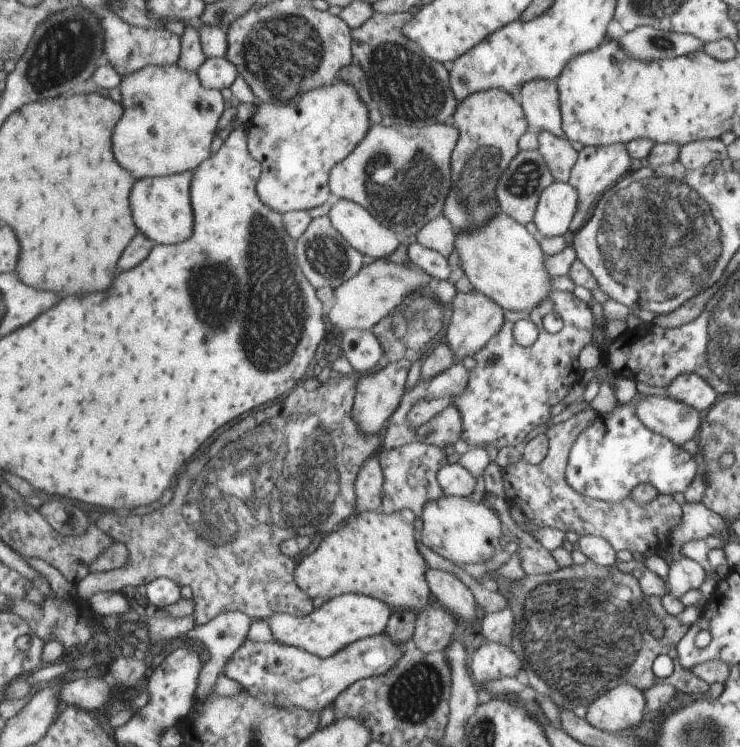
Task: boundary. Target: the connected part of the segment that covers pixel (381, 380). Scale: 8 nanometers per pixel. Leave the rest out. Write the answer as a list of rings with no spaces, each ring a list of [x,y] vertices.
[[[403,359],[400,362],[390,362],[385,368],[368,375],[355,375],[358,382],[358,392],[355,393],[354,414],[364,434],[382,433],[388,418],[394,414],[405,392],[406,377],[411,367],[411,360]]]

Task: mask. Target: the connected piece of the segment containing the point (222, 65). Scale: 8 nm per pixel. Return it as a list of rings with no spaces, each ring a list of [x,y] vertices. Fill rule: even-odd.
[[[228,57],[207,59],[199,70],[204,86],[218,90],[232,86],[239,74],[240,68]]]

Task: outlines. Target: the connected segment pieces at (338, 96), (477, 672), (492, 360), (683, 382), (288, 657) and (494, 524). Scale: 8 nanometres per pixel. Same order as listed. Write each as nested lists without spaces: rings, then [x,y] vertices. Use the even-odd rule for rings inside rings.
[[[334,82],[282,102],[260,103],[258,111],[249,123],[251,131],[251,151],[263,161],[264,174],[259,180],[259,193],[264,202],[281,215],[291,211],[309,211],[324,204],[328,198],[328,174],[330,168],[342,162],[358,148],[368,130],[368,110],[356,86],[351,83]]]
[[[489,641],[472,654],[469,672],[474,683],[484,684],[500,678],[516,677],[522,668],[523,661],[511,646]]]
[[[559,289],[552,292],[542,305],[531,310],[530,319],[539,332],[534,344],[527,347],[517,344],[513,336],[513,322],[508,321],[483,349],[474,354],[476,366],[469,372],[466,390],[456,398],[418,400],[406,416],[410,428],[418,430],[448,404],[454,404],[463,417],[460,438],[470,448],[492,444],[499,449],[521,449],[526,436],[550,419],[550,408],[558,404],[574,384],[580,382],[582,368],[578,366],[578,354],[592,340],[596,328],[592,310],[582,300],[578,300],[574,293]],[[548,314],[555,314],[562,320],[562,329],[554,334],[544,328],[543,320]]]
[[[694,373],[677,375],[676,380],[666,386],[666,389],[670,398],[694,408],[701,414],[705,414],[721,397],[707,379]]]
[[[388,632],[352,642],[326,658],[277,641],[266,644],[247,640],[228,661],[225,673],[268,703],[321,712],[356,681],[386,674],[404,656],[404,651],[405,644],[396,644]]]
[[[448,496],[439,501],[431,502],[423,509],[421,514],[422,532],[421,541],[424,546],[447,558],[455,565],[485,562],[496,553],[496,546],[500,543],[500,520],[498,516],[486,508],[484,504],[478,504],[469,496]]]

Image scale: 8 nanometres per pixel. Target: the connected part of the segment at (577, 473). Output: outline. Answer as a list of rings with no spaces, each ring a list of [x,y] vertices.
[[[639,392],[627,404],[616,406],[608,414],[600,414],[600,418],[592,420],[592,426],[586,426],[579,440],[571,448],[567,465],[567,482],[582,495],[596,498],[602,502],[622,502],[630,496],[632,489],[640,484],[652,484],[659,494],[674,496],[678,492],[686,492],[696,476],[696,460],[686,450],[679,448],[671,439],[656,434],[645,427],[638,415],[638,404],[642,398]]]

